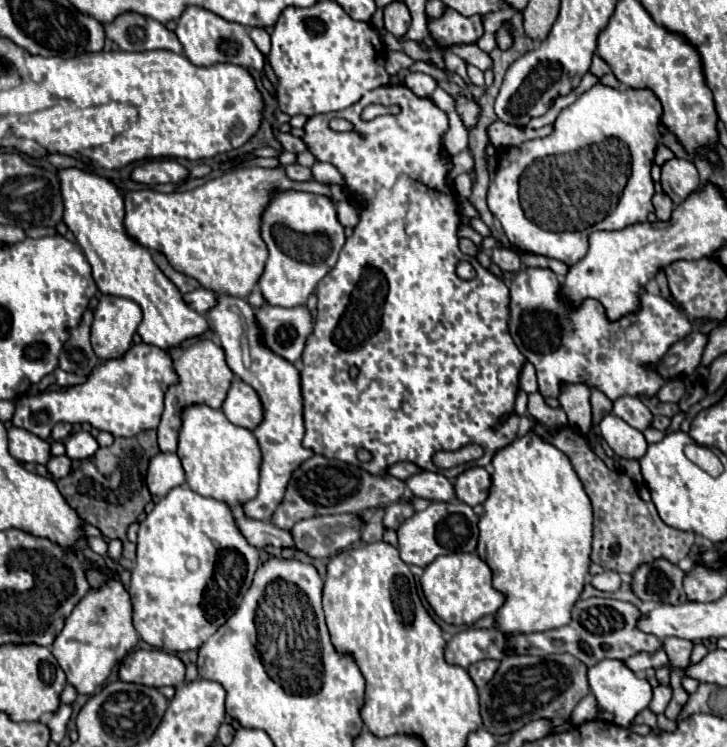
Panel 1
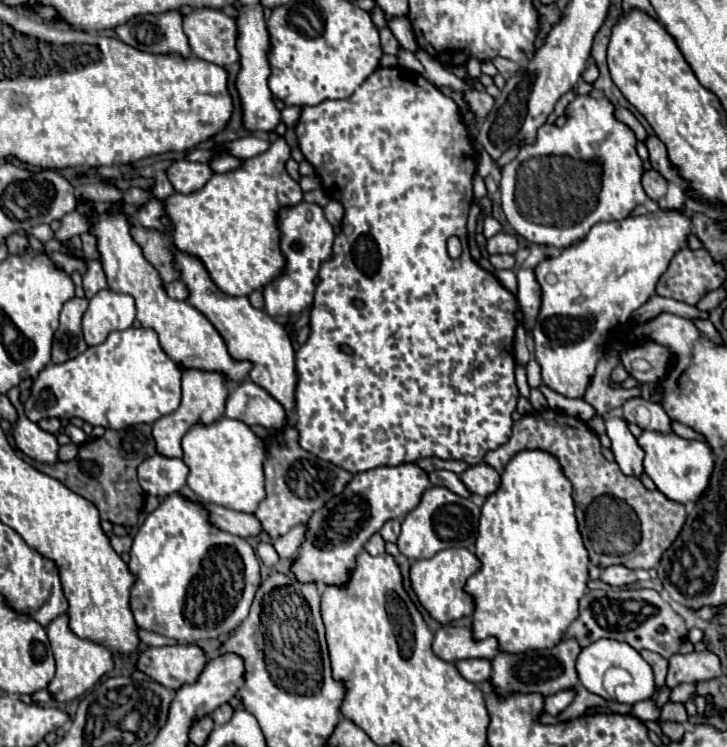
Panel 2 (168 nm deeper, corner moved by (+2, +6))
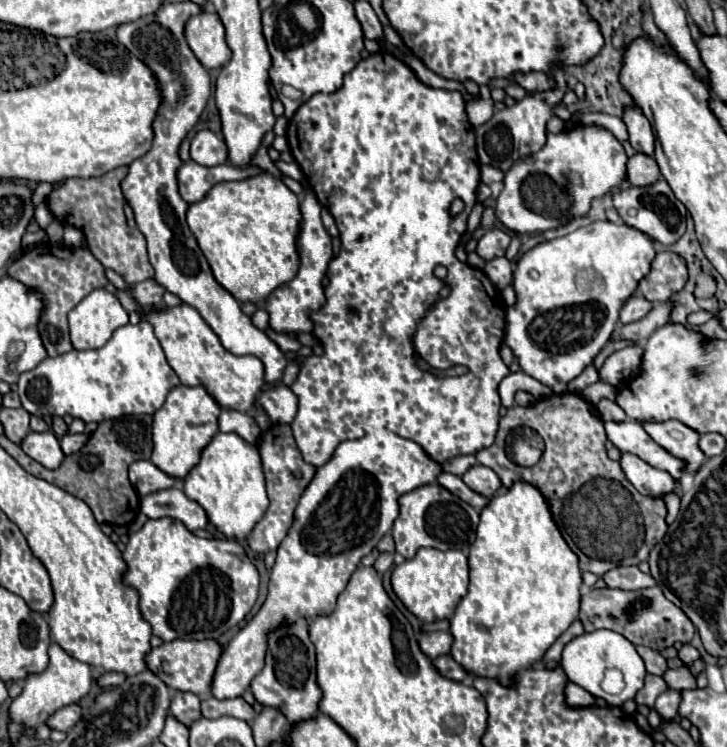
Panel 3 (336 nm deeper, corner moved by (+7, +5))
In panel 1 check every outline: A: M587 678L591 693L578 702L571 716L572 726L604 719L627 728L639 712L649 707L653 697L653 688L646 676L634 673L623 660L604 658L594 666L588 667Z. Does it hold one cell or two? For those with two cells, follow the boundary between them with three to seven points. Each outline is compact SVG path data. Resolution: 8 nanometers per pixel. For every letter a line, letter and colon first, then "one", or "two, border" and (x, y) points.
A: two, border (590, 693), (595, 697), (597, 705), (612, 715), (613, 720)

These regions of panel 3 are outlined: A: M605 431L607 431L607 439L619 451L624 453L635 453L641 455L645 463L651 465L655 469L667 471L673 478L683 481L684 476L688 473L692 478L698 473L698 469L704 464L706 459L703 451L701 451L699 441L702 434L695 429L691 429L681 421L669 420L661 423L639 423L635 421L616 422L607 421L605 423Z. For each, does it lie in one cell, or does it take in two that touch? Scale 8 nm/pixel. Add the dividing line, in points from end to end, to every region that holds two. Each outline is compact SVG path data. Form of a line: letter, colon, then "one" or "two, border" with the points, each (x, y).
A: two, border (642, 423), (642, 428), (662, 448), (670, 452), (684, 465), (681, 472), (684, 475)

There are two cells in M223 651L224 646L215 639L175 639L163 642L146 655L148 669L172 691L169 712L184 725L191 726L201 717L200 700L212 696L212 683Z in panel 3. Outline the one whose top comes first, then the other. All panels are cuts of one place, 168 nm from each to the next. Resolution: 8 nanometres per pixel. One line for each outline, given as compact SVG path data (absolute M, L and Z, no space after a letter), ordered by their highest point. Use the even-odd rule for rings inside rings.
M175 639L151 649L146 655L146 663L148 669L156 673L171 691L195 693L202 699L212 696L212 683L223 651L224 646L215 639Z
M174 690L170 698L169 712L184 725L191 726L193 721L201 717L201 698L195 693Z

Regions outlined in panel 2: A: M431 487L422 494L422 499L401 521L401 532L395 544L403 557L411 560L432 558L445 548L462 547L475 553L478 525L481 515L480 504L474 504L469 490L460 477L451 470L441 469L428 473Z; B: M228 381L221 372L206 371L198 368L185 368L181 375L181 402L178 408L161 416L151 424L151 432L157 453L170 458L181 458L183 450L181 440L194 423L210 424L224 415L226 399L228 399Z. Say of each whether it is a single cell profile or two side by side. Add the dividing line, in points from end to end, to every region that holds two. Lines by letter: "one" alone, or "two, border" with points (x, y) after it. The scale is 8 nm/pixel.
A: two, border (431, 486), (445, 486), (459, 495), (471, 497)
B: one

